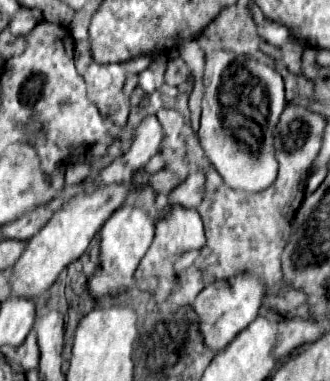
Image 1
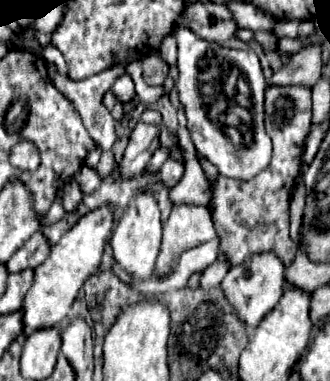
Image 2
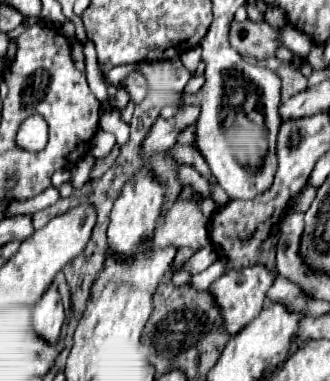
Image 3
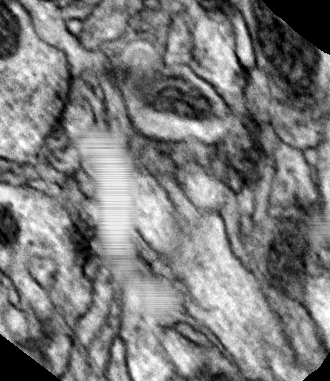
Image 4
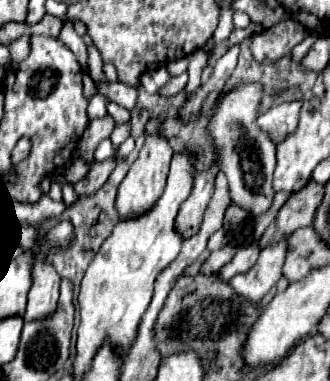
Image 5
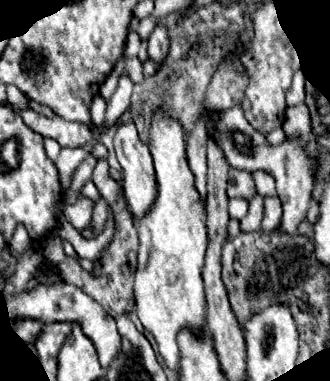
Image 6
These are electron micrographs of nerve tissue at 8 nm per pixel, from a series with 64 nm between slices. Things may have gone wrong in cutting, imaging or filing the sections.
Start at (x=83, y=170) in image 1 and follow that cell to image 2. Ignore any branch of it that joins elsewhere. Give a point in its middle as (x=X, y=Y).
(x=72, y=194)

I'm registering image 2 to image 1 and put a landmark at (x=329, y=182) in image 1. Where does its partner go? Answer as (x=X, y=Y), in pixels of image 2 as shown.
(x=324, y=150)

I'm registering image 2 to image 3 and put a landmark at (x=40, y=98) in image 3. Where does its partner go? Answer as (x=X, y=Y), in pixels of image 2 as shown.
(x=24, y=124)

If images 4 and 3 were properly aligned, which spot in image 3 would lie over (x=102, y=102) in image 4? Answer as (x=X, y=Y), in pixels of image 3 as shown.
(x=197, y=87)

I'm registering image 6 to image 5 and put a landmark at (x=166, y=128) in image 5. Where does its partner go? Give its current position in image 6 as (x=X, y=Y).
(x=135, y=136)

